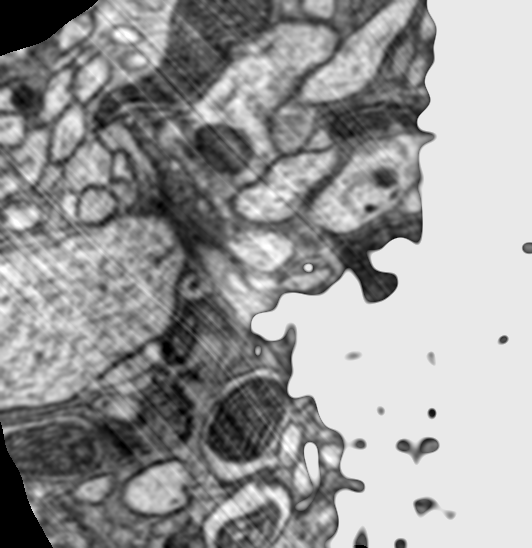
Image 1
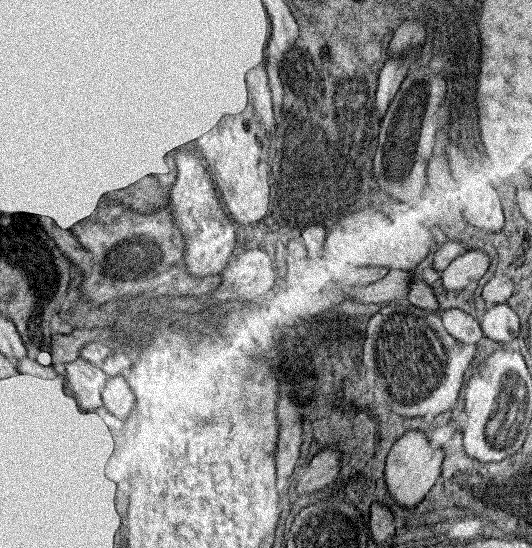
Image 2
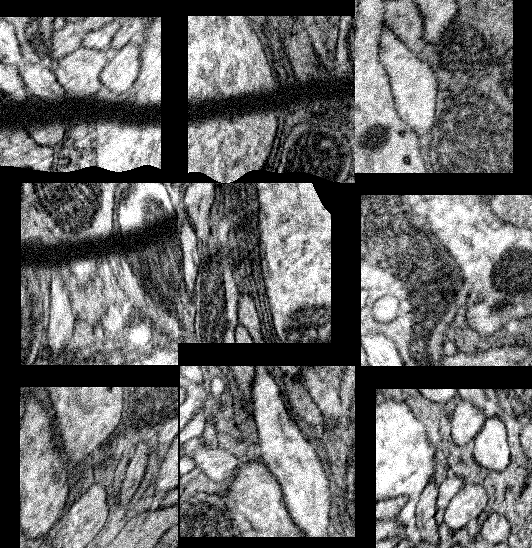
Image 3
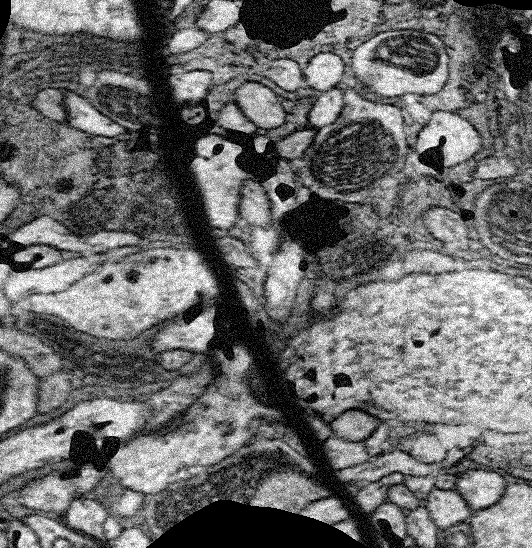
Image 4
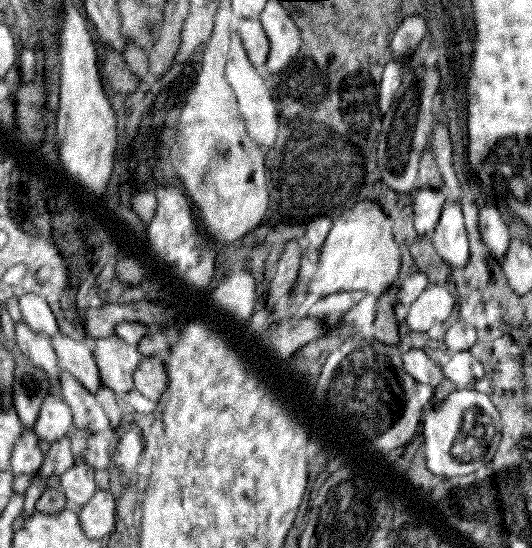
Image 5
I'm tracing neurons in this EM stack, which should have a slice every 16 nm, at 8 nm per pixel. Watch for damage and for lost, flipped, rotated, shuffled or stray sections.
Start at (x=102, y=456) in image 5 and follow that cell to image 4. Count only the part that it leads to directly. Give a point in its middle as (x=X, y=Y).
(x=421, y=486)

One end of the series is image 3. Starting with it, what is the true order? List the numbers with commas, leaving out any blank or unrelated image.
3, 1, 5, 2, 4

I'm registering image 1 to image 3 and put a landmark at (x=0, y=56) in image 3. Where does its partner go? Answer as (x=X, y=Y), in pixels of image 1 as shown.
(x=75, y=83)

